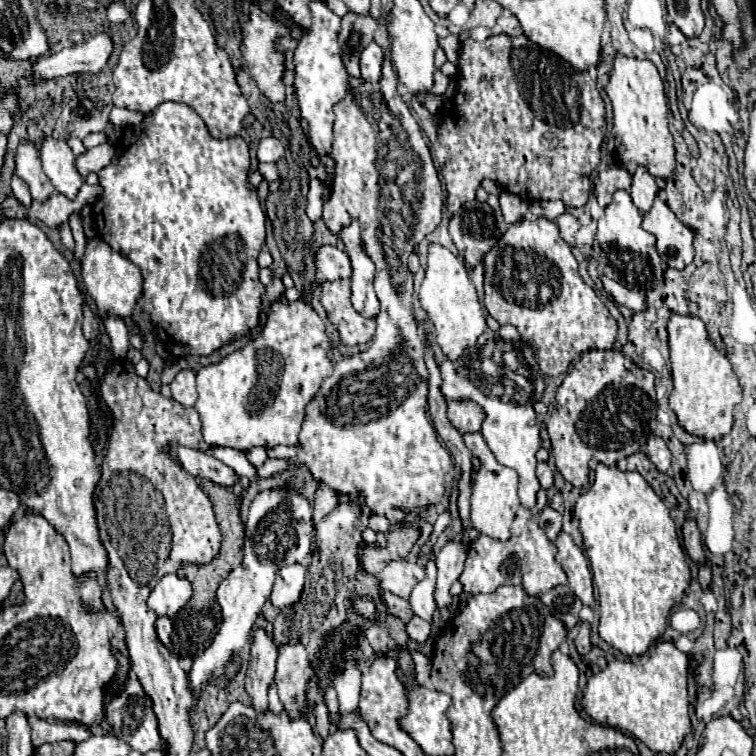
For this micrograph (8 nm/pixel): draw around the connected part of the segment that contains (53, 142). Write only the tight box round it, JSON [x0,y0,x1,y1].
[39,136,83,200]

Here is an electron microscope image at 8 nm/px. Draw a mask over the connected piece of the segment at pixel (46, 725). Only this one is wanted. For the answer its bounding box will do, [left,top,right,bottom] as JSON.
[31,718,91,748]

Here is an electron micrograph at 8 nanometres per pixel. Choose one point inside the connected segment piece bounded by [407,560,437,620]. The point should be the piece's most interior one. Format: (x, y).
(422, 603)

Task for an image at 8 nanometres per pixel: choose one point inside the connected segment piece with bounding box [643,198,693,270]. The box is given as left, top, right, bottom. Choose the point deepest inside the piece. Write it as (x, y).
(674, 240)

